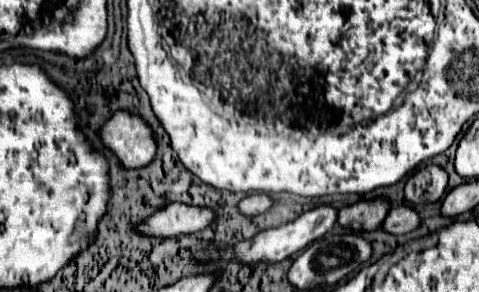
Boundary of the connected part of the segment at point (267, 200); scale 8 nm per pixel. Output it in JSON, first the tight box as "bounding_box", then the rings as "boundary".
{"bounding_box":[240,193,272,215],"boundary":[[[252,193],[248,195],[246,199],[240,201],[240,211],[244,215],[260,215],[260,213],[266,213],[270,207],[272,207],[272,197],[266,195],[266,193]]]}

